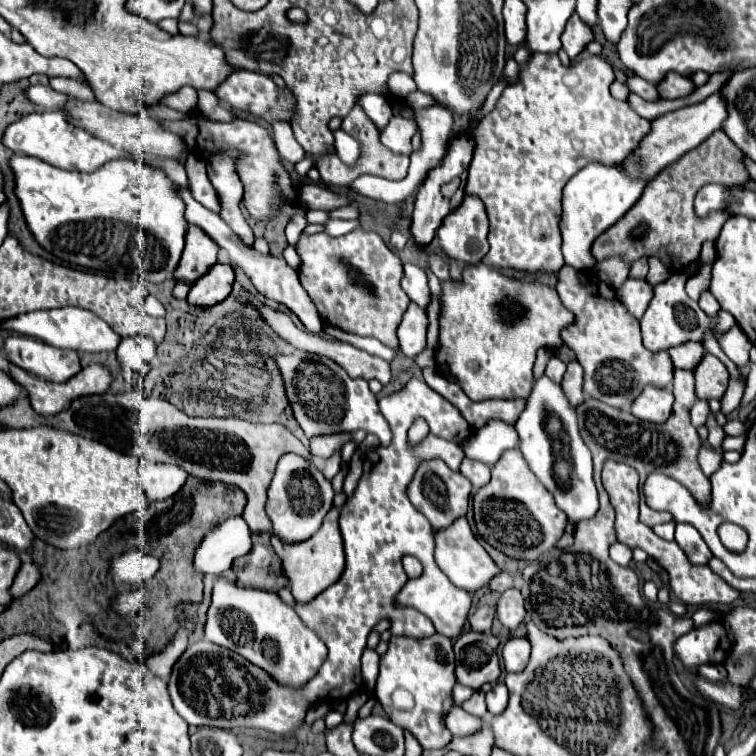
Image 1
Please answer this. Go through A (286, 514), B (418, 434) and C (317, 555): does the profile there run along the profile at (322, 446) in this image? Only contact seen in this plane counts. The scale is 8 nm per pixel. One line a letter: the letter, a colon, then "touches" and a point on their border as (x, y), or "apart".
A: touches (317, 457)
B: apart
C: apart

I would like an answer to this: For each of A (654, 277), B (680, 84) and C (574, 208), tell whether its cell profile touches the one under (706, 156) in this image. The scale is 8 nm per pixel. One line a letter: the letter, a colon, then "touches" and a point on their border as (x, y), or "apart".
A: touches (662, 262)
B: apart
C: touches (615, 222)

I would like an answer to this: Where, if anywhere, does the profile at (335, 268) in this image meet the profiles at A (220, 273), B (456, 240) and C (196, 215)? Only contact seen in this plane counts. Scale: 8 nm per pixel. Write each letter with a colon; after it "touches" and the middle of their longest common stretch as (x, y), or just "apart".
A: apart
B: apart
C: touches (309, 298)

